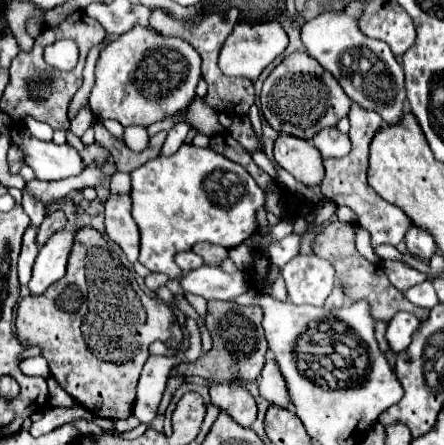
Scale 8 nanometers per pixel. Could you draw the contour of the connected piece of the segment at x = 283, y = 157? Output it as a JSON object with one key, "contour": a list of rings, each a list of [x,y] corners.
{"contour":[[[282,132],[274,142],[274,160],[280,168],[290,172],[298,182],[308,188],[318,186],[324,178],[320,152],[308,140]]]}

